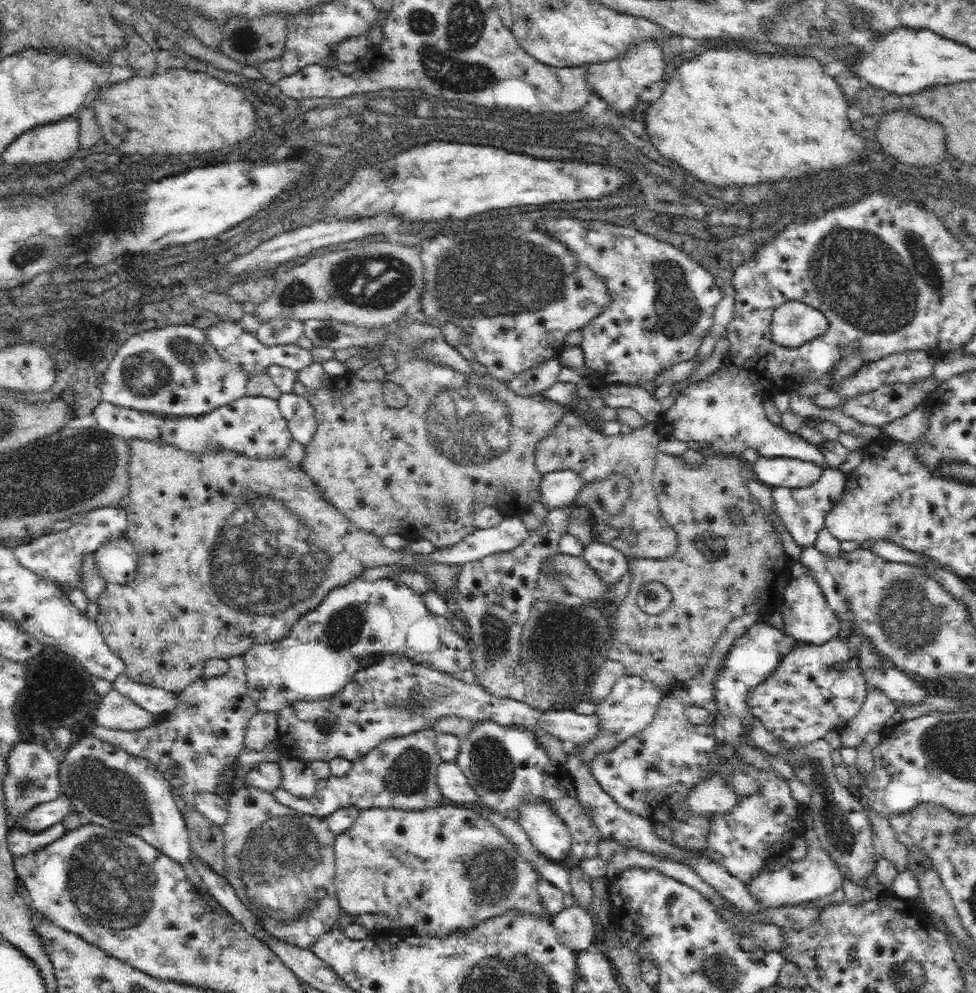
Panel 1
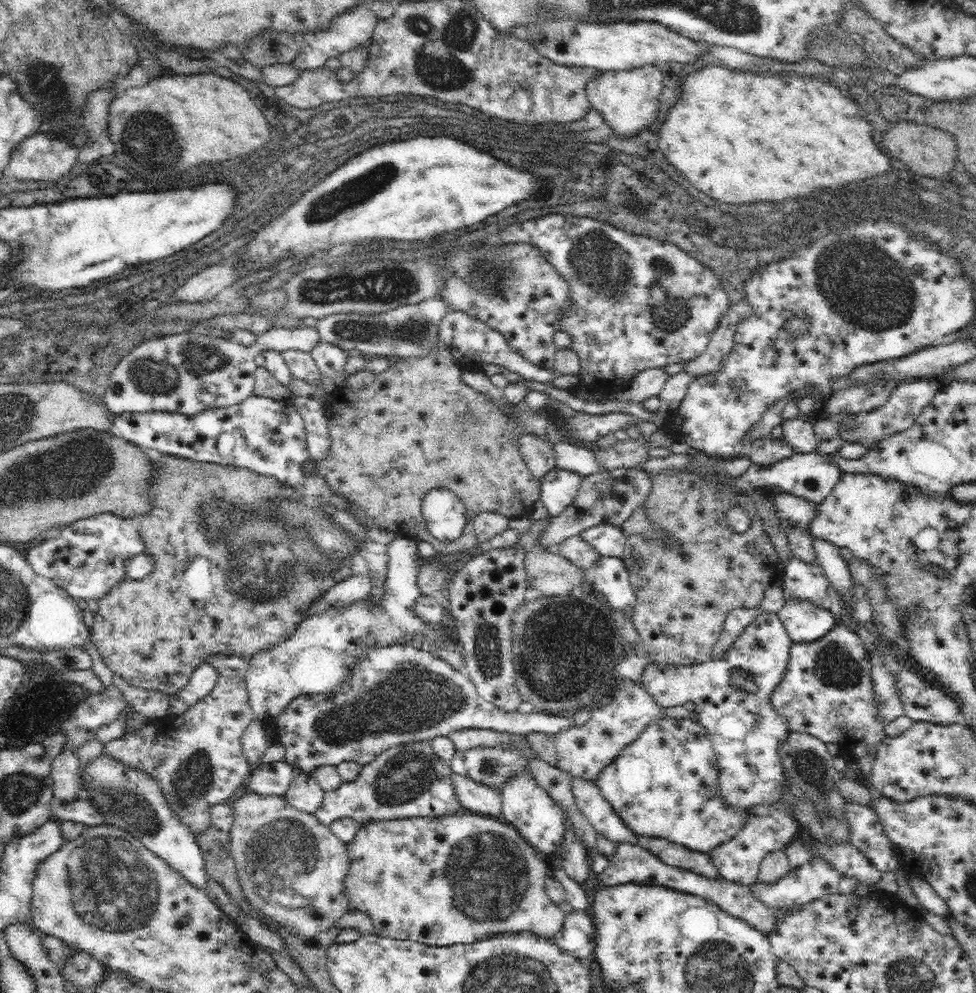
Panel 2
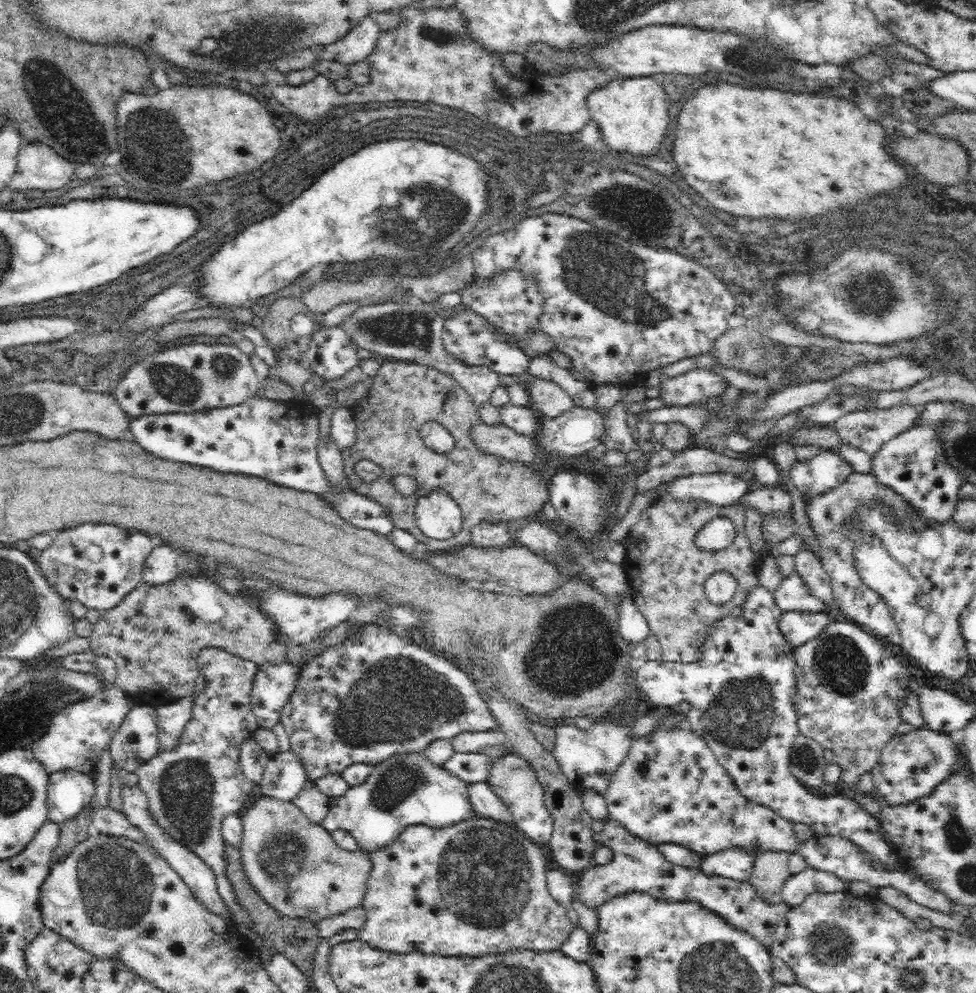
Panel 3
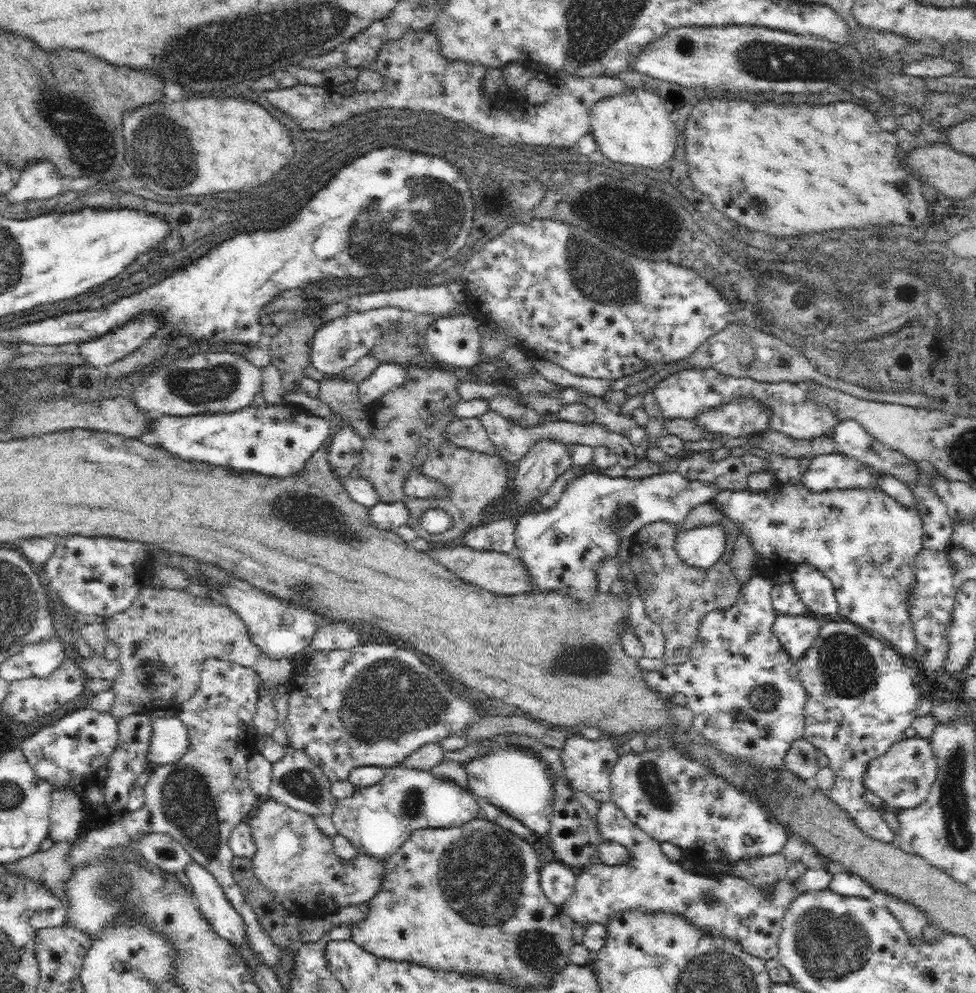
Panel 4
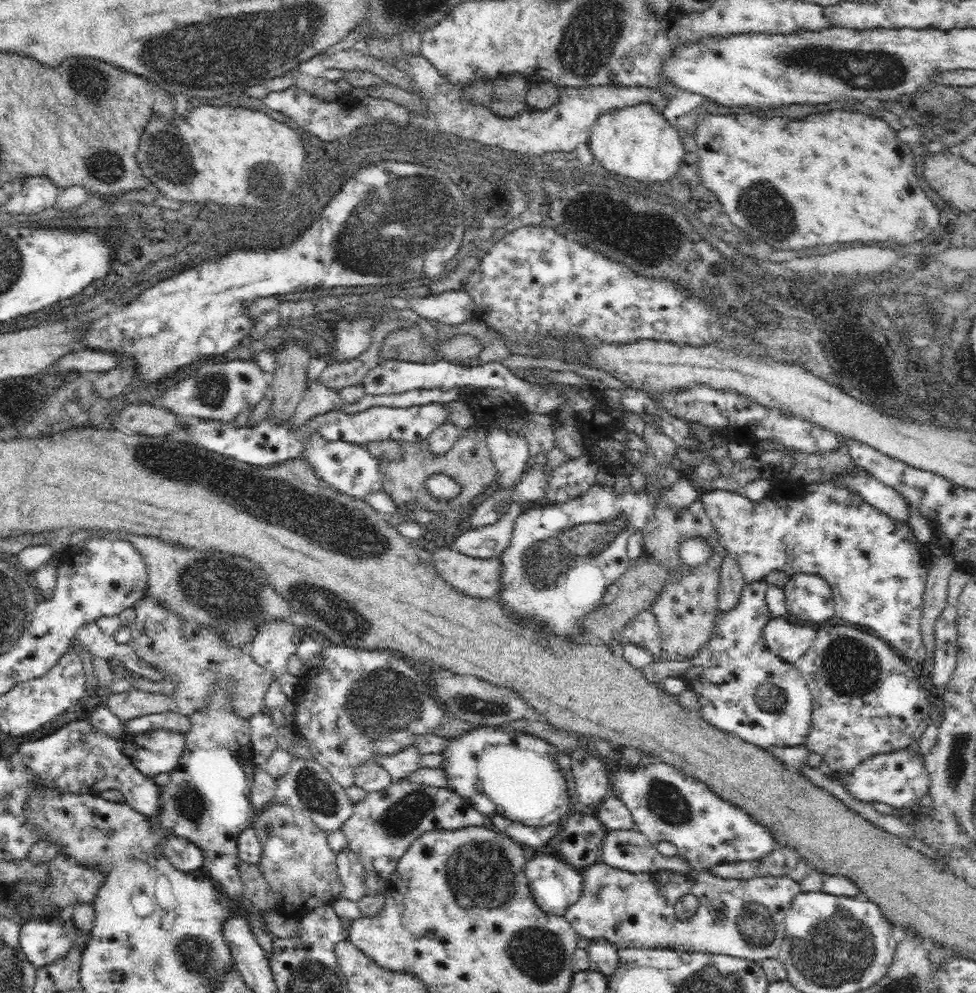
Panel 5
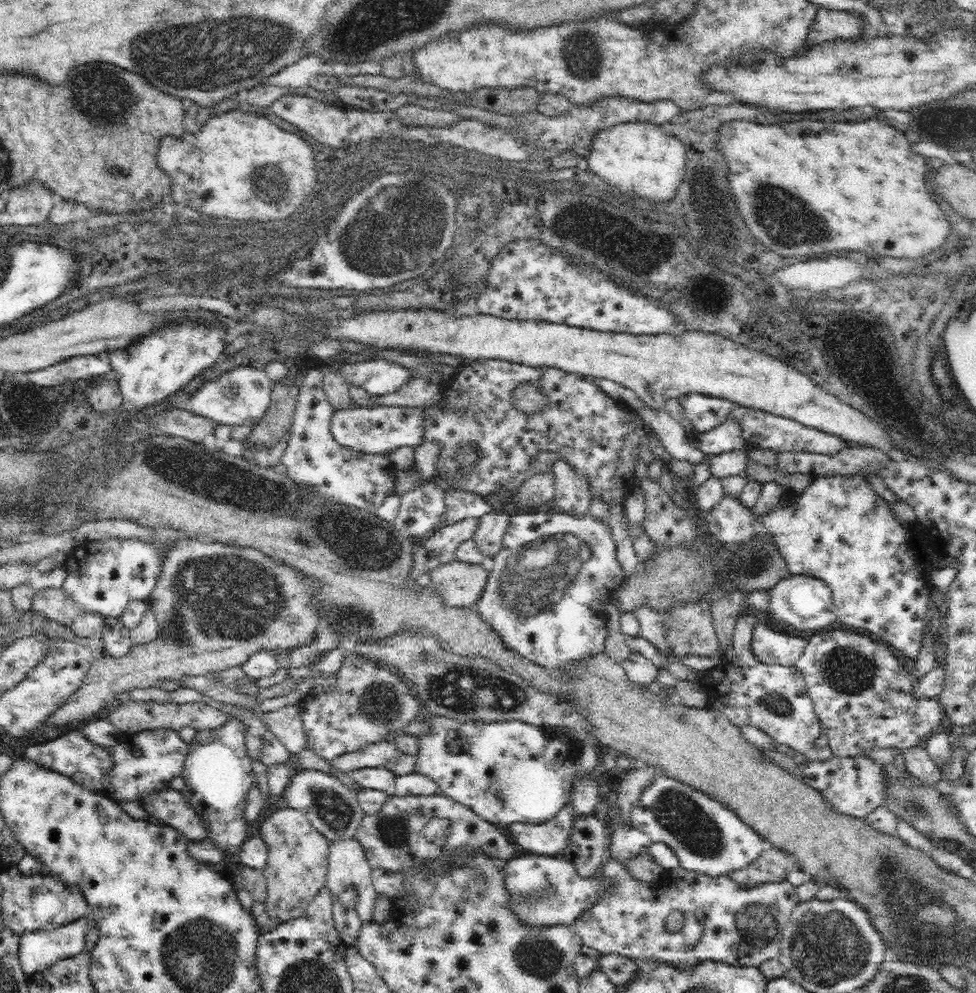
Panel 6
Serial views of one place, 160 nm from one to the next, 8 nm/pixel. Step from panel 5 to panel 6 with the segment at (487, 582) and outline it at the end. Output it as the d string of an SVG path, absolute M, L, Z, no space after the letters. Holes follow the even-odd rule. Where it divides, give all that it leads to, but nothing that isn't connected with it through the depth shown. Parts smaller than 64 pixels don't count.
M452 561L430 573L433 591L443 606L468 608L474 606L486 587L489 572L480 565Z

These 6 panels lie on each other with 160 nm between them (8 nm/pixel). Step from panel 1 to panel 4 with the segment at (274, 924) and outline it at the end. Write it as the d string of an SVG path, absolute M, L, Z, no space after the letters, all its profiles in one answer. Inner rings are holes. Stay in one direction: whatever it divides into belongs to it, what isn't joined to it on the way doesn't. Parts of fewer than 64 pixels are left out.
M272 798L260 802L259 808L250 819L249 825L257 846L252 858L253 869L258 880L272 892L283 907L294 915L314 918L316 912L337 912L346 904L369 902L382 888L385 879L385 862L376 860L372 856L359 854L350 864L344 864L333 849L333 840L326 836L321 828L315 824L315 819L306 813L294 810L292 807Z

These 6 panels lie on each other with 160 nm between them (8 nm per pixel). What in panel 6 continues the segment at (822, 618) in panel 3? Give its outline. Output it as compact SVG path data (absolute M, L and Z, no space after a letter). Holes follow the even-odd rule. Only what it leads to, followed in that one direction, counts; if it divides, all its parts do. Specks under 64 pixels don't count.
M760 618L752 632L751 652L763 665L794 666L806 644L805 638L774 631Z

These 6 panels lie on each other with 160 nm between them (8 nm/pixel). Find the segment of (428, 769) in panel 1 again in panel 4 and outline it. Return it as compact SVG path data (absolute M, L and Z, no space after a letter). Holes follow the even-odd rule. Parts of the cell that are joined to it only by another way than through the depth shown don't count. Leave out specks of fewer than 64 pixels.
M392 766L374 786L357 788L352 796L337 802L331 819L340 835L354 845L359 854L386 862L396 854L415 830L458 827L482 818L481 804L468 789L455 782L437 779L430 771Z

